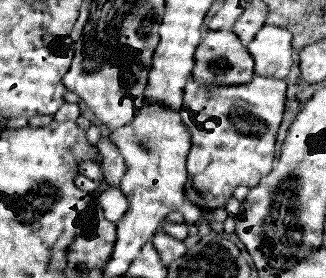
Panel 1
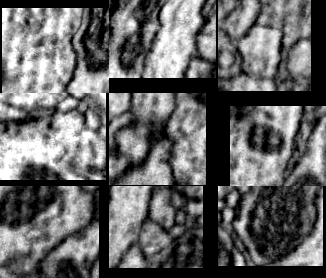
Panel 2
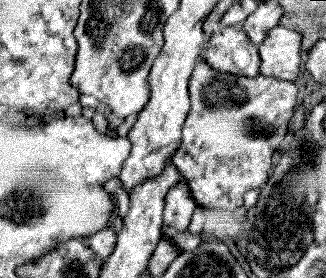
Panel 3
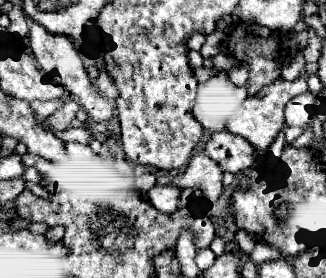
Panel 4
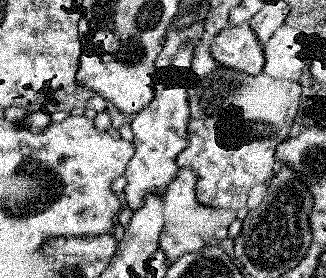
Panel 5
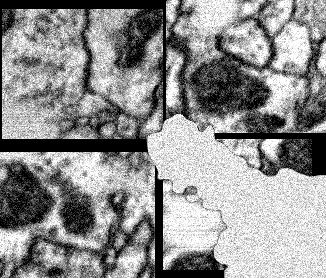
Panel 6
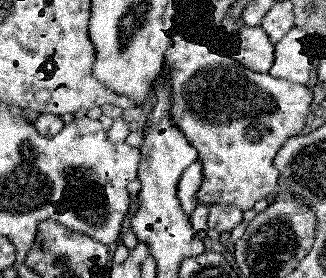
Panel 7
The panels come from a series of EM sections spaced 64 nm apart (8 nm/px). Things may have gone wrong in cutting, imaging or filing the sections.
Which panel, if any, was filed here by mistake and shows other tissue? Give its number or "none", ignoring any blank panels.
4

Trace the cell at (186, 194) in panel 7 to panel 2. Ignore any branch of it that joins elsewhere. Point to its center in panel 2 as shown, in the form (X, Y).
(162, 211)

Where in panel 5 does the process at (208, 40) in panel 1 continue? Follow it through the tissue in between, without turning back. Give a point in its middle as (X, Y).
(236, 49)

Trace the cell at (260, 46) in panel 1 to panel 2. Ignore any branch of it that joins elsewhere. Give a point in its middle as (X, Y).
(261, 47)

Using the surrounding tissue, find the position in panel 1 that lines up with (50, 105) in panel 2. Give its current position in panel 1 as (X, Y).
(53, 111)

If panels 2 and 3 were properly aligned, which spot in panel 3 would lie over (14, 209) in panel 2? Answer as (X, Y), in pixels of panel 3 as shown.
(24, 209)

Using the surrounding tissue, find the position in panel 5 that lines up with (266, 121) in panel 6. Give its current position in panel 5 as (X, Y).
(264, 127)

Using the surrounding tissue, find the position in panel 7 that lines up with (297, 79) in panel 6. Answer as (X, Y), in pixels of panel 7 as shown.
(295, 85)

